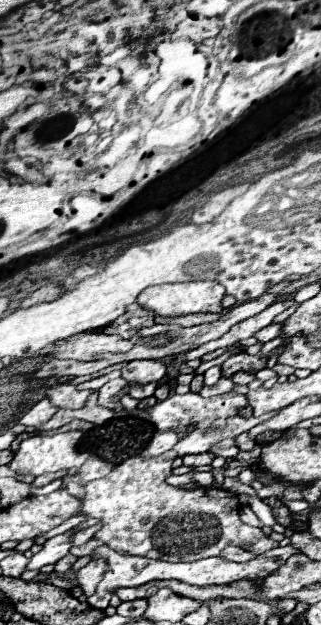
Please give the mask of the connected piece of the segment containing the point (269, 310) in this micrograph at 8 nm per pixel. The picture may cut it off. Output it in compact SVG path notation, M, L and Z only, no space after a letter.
M282 299L282 301L276 301L276 303L272 303L270 307L266 307L266 311L262 311L262 313L258 313L258 315L254 315L254 317L250 317L250 319L238 323L238 325L234 325L232 331L228 331L228 333L222 335L220 339L210 341L210 343L204 343L202 347L196 347L196 349L184 353L182 359L184 359L184 361L200 359L202 355L206 355L206 353L210 353L210 351L216 351L216 349L228 349L228 347L232 347L232 345L238 345L240 341L244 341L244 339L252 337L254 333L258 333L260 329L268 327L268 325L272 323L272 319L274 319L278 313L286 311L286 309L292 307L294 303L296 303L294 299Z

